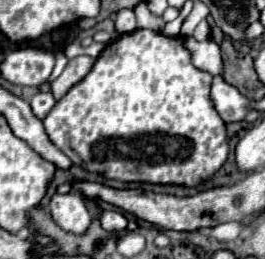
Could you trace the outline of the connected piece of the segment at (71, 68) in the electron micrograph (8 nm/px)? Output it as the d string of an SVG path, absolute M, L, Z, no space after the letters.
M81 55L81 57L75 57L67 63L65 71L55 79L51 81L51 93L55 99L61 99L73 85L77 85L79 81L83 81L83 77L91 71L95 59L89 57L89 55Z

